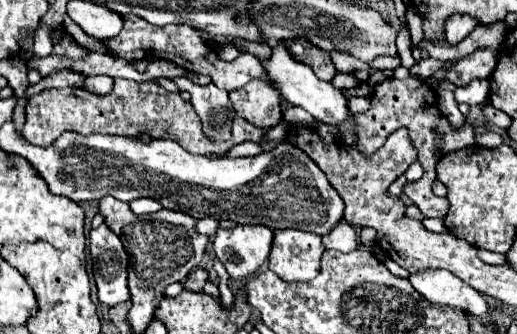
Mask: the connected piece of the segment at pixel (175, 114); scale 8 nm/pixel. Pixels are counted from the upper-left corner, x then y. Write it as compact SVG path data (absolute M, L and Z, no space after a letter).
M116 78L114 90L106 96L96 96L84 88L62 88L62 90L44 90L38 96L28 98L26 102L26 126L22 136L34 146L50 146L62 132L76 130L80 134L122 134L138 136L148 134L150 138L168 138L178 142L184 150L192 154L222 154L238 142L244 140L262 140L266 130L260 130L248 124L244 118L234 116L232 120L232 140L230 142L212 142L202 134L202 124L192 104L182 100L180 94L172 94L152 82L134 82Z

